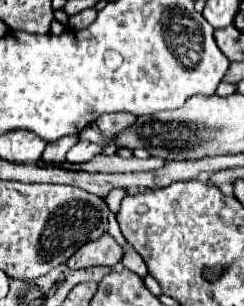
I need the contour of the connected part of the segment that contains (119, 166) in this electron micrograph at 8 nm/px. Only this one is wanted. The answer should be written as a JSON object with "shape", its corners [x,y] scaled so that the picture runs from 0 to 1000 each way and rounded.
{"shape":[[[393,507],[369,526],[340,536],[291,539],[262,529],[258,552],[352,559],[365,565],[529,565],[529,559],[627,559],[660,552],[684,526],[652,513],[611,513],[611,520],[504,520],[488,507]]]}

